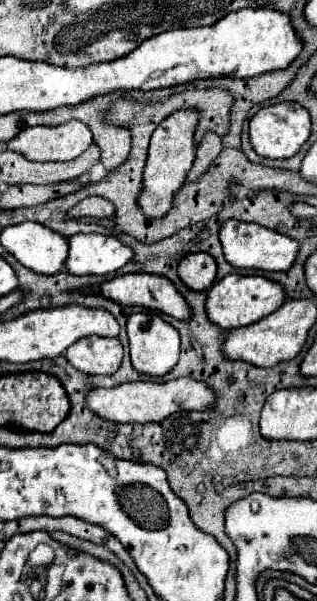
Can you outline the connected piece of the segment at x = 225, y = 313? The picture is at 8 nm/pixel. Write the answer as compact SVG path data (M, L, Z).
M228 274L218 280L206 294L206 314L208 320L224 330L248 326L258 322L260 318L272 314L284 302L284 290L280 284L264 278L264 276L242 276L242 274Z

